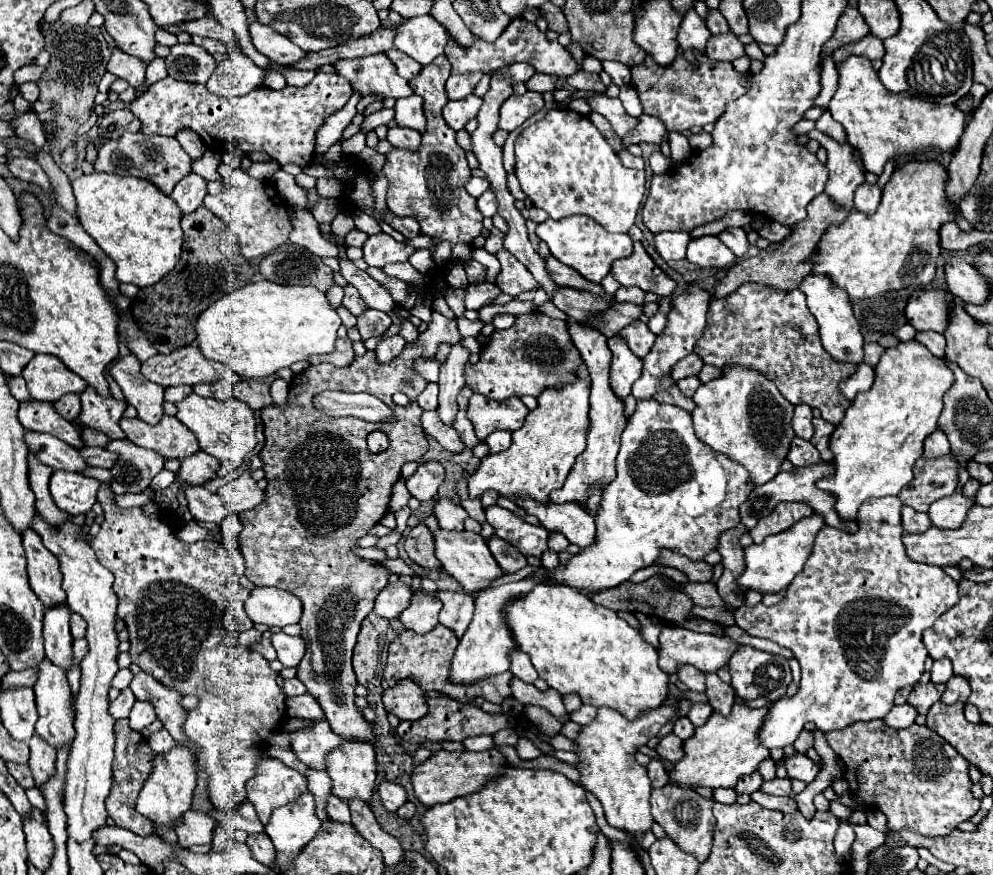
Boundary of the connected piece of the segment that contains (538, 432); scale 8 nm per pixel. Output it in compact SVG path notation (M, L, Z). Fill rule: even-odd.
M577 378L561 390L543 390L537 402L539 406L527 414L525 424L513 432L511 448L485 456L479 468L469 476L469 498L479 498L493 490L511 502L519 496L529 496L535 502L549 504L549 494L563 486L575 458L585 450L585 434L589 428L589 384Z

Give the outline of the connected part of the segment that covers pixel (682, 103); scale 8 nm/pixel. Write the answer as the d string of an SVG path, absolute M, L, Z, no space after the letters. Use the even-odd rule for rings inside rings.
M683 54L671 66L657 66L651 56L645 58L641 66L631 68L631 76L635 88L639 92L639 100L643 104L645 114L657 116L667 126L667 132L677 130L685 132L693 126L707 126L713 124L719 114L727 108L727 102L735 102L735 98L747 92L751 84L751 74L741 74L727 62L711 62L711 58L697 54L699 64L689 64Z

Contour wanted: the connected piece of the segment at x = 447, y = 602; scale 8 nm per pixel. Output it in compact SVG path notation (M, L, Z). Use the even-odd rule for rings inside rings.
M439 592L437 596L443 602L439 622L461 638L473 618L473 598L463 592Z

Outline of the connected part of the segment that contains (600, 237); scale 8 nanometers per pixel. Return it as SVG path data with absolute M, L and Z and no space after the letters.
M567 216L561 220L549 218L537 226L537 236L545 240L551 254L559 262L575 268L583 278L591 282L601 282L611 272L615 260L627 258L633 252L633 240L629 234L611 234L587 216Z

